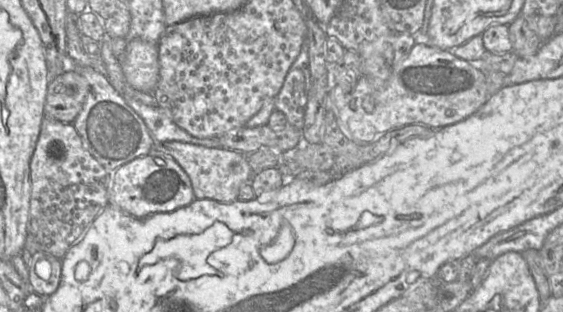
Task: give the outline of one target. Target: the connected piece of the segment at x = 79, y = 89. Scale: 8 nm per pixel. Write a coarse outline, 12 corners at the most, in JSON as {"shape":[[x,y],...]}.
{"shape":[[74,69],[47,88],[45,118],[72,123],[88,82]]}

